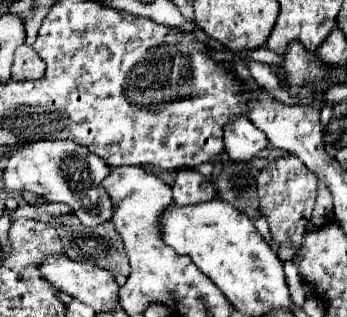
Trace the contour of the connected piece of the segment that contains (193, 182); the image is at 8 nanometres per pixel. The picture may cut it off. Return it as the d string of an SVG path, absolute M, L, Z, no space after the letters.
M193 170L177 172L177 180L173 186L173 202L179 206L209 202L215 196L213 184Z

